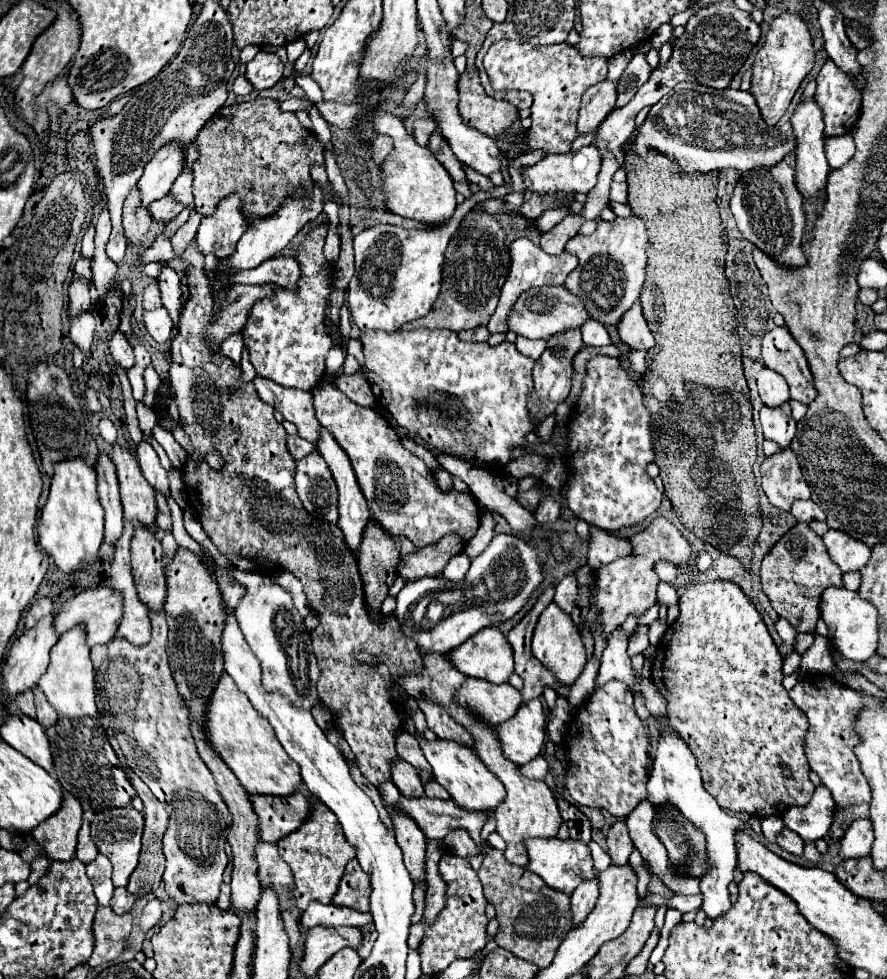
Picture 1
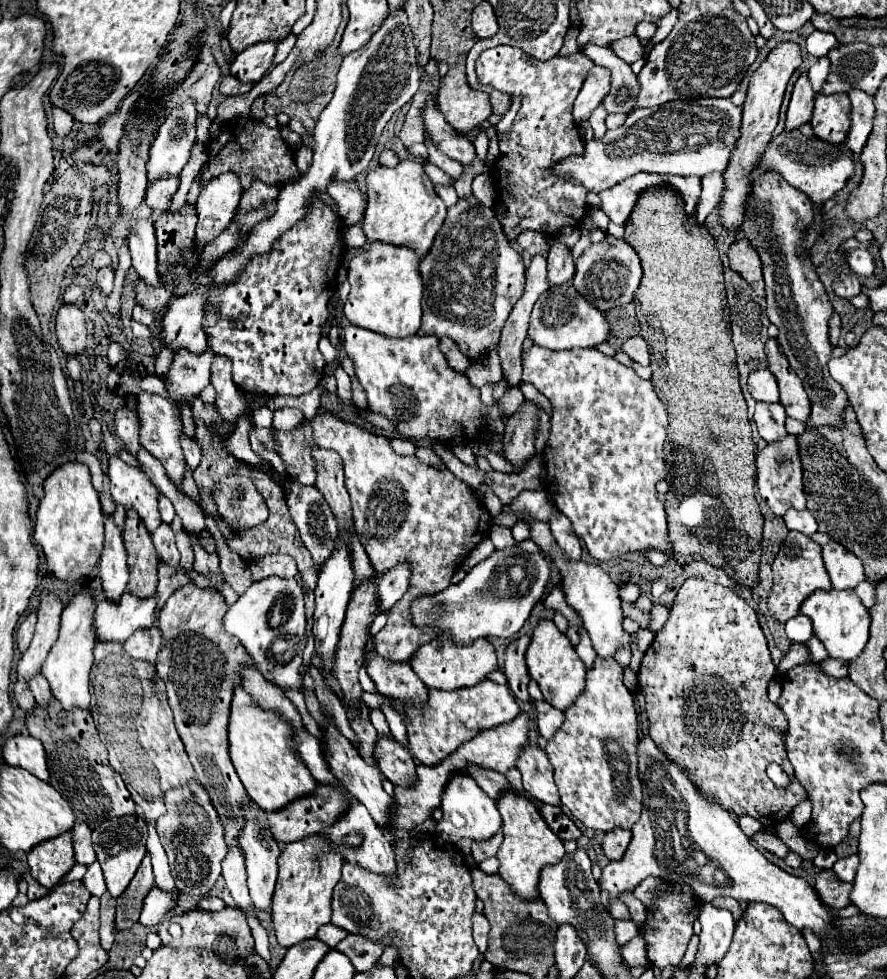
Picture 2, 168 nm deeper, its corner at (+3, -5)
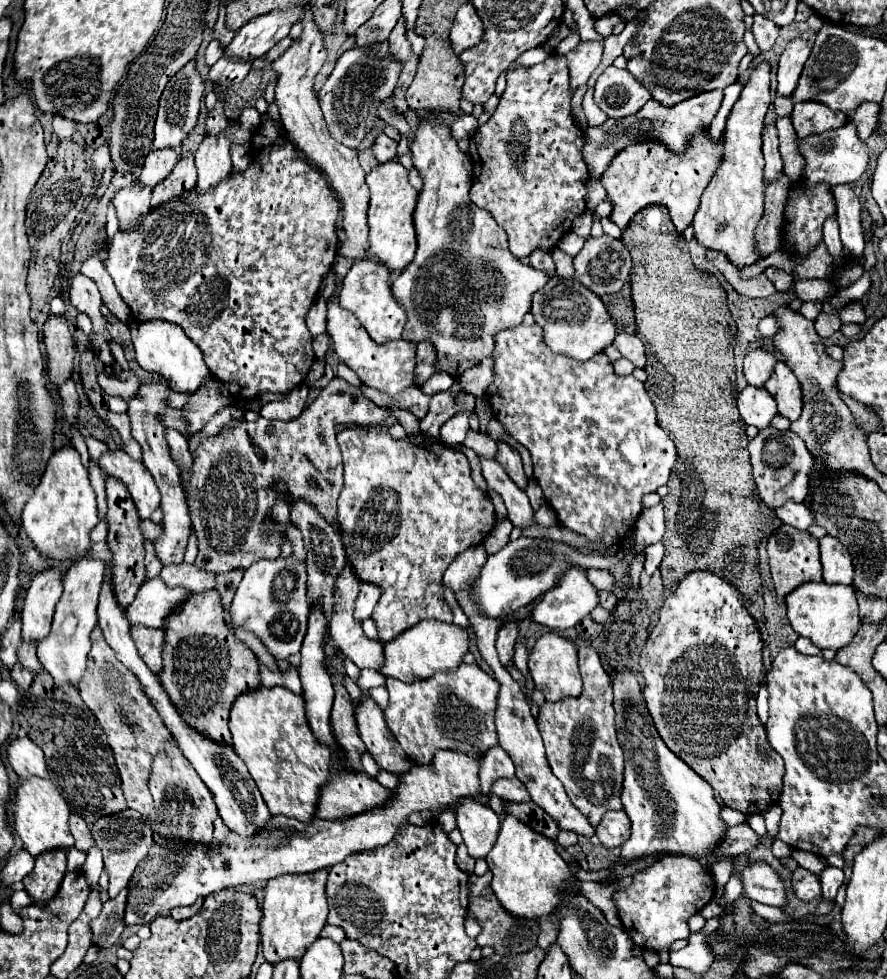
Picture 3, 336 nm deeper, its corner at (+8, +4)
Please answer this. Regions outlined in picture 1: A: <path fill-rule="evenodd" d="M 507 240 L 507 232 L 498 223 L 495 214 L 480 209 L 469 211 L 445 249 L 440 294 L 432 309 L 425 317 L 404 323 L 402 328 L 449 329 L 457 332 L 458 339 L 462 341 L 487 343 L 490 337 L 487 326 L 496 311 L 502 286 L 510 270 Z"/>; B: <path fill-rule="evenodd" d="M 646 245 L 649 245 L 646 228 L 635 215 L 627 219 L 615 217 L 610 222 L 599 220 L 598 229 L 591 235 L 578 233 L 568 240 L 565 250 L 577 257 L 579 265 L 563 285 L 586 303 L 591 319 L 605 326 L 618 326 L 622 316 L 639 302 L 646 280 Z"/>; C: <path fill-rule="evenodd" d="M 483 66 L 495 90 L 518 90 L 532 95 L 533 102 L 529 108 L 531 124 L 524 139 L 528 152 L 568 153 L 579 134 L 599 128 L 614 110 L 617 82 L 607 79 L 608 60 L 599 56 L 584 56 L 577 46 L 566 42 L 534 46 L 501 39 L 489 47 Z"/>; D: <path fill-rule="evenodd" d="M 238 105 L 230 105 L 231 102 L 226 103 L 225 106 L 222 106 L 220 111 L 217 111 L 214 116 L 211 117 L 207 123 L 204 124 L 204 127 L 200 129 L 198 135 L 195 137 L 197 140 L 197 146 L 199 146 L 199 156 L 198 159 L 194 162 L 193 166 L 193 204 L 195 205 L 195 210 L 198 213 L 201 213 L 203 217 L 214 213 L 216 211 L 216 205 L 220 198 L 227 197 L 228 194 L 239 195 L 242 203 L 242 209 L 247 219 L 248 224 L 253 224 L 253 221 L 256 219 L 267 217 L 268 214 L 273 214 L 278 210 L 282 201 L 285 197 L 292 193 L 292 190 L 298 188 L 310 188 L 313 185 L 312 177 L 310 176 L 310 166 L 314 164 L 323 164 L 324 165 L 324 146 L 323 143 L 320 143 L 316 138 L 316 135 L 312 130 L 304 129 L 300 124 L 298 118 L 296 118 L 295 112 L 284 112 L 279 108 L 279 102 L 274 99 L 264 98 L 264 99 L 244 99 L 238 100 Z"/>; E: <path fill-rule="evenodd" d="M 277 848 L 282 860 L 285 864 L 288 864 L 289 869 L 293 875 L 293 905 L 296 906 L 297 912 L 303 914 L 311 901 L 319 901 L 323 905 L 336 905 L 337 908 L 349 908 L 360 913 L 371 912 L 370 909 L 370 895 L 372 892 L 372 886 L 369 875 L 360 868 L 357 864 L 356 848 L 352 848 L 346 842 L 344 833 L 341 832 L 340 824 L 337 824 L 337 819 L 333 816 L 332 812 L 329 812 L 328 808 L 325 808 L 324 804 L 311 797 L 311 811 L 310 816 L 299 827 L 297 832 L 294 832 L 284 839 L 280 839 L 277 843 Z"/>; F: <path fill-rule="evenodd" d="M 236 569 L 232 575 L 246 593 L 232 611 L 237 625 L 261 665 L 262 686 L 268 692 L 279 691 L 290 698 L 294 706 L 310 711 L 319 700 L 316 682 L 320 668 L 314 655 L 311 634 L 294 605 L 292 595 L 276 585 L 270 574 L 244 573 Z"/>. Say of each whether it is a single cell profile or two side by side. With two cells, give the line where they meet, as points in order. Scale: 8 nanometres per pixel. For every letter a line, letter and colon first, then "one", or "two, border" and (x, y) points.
A: two, border (486, 326), (481, 325), (457, 332)
B: one
C: two, border (606, 78), (595, 82), (581, 95), (576, 118), (578, 134)
D: one
E: two, border (354, 858), (345, 865), (337, 891), (330, 901), (331, 903)
F: one

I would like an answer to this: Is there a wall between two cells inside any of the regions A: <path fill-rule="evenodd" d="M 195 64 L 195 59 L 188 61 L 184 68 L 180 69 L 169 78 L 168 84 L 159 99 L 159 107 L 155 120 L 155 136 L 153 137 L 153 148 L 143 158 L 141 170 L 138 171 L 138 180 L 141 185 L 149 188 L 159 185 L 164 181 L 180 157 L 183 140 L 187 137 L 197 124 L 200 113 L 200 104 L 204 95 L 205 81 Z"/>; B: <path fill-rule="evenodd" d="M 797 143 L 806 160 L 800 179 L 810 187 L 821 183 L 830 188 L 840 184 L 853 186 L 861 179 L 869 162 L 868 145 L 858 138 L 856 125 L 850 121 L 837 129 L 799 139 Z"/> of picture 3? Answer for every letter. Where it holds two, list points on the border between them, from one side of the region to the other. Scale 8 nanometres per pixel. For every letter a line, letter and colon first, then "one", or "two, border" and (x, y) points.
A: two, border (152, 148), (177, 147), (179, 149)
B: one

